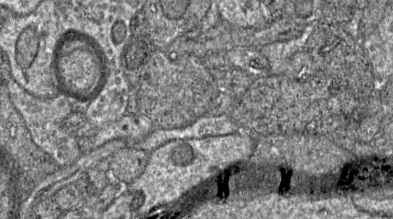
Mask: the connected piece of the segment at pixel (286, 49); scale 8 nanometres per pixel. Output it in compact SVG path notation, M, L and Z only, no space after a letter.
M314 25L304 26L302 33L295 38L276 41L259 48L270 65L270 75L284 75L289 58L296 52L305 49L305 45L314 31Z

